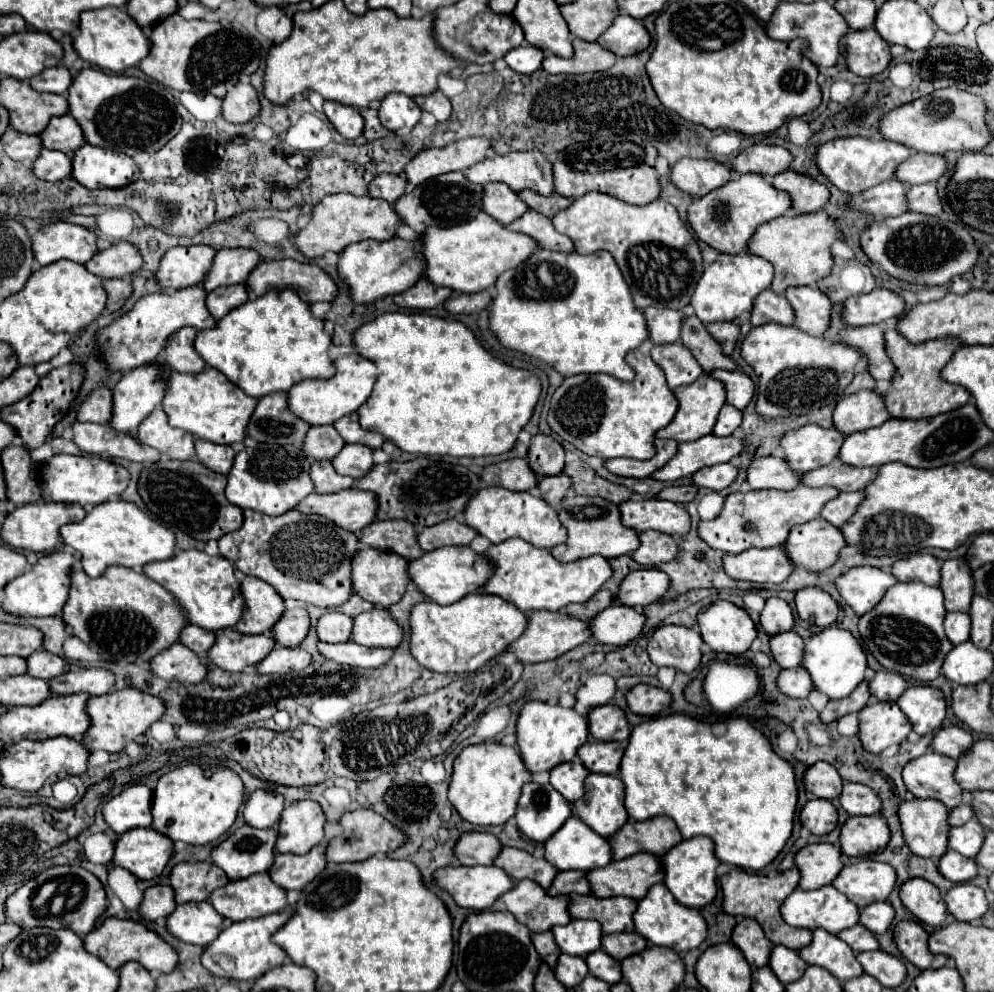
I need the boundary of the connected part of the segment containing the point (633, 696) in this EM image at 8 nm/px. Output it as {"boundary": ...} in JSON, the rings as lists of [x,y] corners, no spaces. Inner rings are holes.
{"boundary":[[[646,684],[634,686],[626,694],[626,698],[628,698],[630,710],[640,716],[656,716],[672,704],[672,694],[668,690],[662,690],[656,686],[646,686]]]}

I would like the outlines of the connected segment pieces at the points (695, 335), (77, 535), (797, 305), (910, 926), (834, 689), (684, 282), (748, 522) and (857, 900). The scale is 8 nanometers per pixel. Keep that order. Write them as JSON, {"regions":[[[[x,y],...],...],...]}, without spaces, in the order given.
{"regions":[[[[696,316],[684,318],[680,340],[692,352],[692,356],[698,360],[698,364],[704,370],[712,370],[712,368],[736,370],[734,360],[722,354],[720,344],[706,332],[704,324]]],[[[110,500],[94,506],[82,522],[64,524],[64,528],[60,528],[60,538],[66,546],[78,552],[84,572],[92,578],[100,576],[112,564],[138,568],[148,562],[168,560],[174,554],[176,540],[174,534],[162,526],[162,522],[124,500]]],[[[792,286],[784,292],[794,308],[794,326],[812,336],[822,336],[828,330],[832,302],[824,292],[812,286]]],[[[900,922],[894,928],[894,940],[906,960],[910,960],[920,970],[942,968],[948,962],[948,956],[932,954],[928,950],[928,932],[922,928],[920,922]]],[[[830,626],[806,640],[802,666],[810,672],[814,690],[824,692],[830,700],[840,700],[840,698],[848,696],[864,680],[868,662],[866,662],[866,654],[860,646],[860,642],[848,630]]],[[[588,192],[576,198],[566,210],[558,212],[552,218],[552,224],[574,242],[578,254],[608,250],[630,288],[636,308],[644,310],[660,304],[662,308],[682,310],[690,304],[696,280],[700,280],[704,272],[704,264],[696,238],[678,218],[672,204],[652,200],[646,206],[630,206],[614,196]]],[[[796,486],[794,490],[750,490],[750,492],[734,492],[726,496],[722,512],[710,520],[698,524],[698,536],[710,544],[710,548],[740,554],[748,548],[772,548],[786,542],[788,532],[796,524],[810,522],[820,516],[820,508],[838,494],[836,488],[810,488]]],[[[866,858],[856,864],[844,866],[840,876],[832,884],[854,904],[864,908],[874,902],[884,902],[890,896],[896,884],[896,872],[884,862]]]]}

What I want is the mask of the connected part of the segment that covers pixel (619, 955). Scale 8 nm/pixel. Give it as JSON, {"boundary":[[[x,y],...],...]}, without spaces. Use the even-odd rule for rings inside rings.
{"boundary":[[[620,932],[620,934],[608,934],[602,938],[602,950],[608,952],[616,960],[624,960],[626,956],[638,954],[648,946],[644,936],[638,932]]]}

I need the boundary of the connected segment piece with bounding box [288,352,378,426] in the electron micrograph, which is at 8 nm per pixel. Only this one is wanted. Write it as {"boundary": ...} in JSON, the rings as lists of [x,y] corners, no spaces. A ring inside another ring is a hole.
{"boundary":[[[352,352],[346,358],[338,358],[334,366],[336,374],[330,380],[304,380],[288,390],[288,408],[292,408],[292,414],[300,416],[300,420],[304,420],[310,426],[334,424],[338,418],[356,412],[372,392],[378,370],[372,362]]]}

